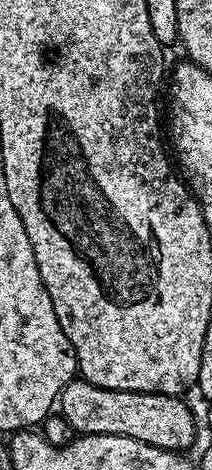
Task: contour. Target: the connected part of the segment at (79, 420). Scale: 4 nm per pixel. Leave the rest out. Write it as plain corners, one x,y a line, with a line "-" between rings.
76,378
64,386
57,408
76,433
84,436
117,434
137,438
149,446
183,452
195,440
195,416
185,401
178,396
156,392
105,390
101,386
93,386
85,379

